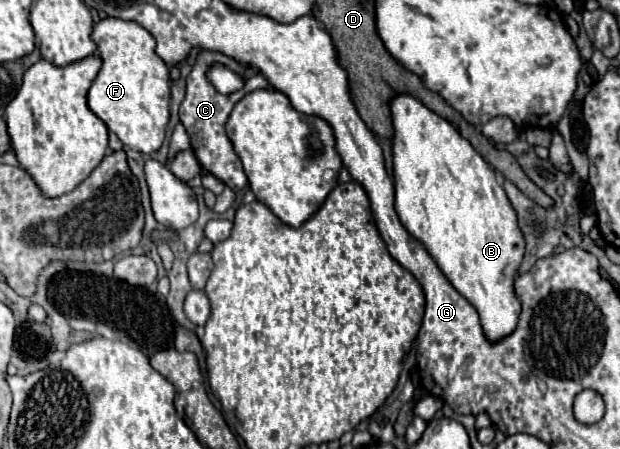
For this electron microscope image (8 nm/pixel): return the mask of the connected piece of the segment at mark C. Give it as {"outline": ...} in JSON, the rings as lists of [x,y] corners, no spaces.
{"outline":[[[202,51],[202,53],[198,55],[198,61],[194,63],[192,73],[190,73],[188,79],[186,79],[186,97],[184,97],[182,105],[180,105],[180,121],[182,121],[182,125],[184,125],[186,131],[188,131],[188,137],[190,137],[190,143],[192,143],[192,151],[194,151],[194,155],[198,157],[198,161],[202,163],[202,167],[204,167],[208,173],[212,173],[216,179],[220,179],[226,187],[238,191],[238,189],[242,189],[242,187],[246,185],[246,175],[244,175],[244,171],[242,171],[242,163],[240,163],[240,159],[238,159],[238,155],[236,155],[234,149],[232,149],[232,143],[230,143],[228,137],[226,137],[224,125],[226,125],[226,121],[228,121],[228,115],[230,115],[232,107],[234,107],[246,93],[250,93],[250,91],[254,91],[254,89],[264,89],[264,87],[268,87],[268,83],[266,83],[266,79],[264,79],[262,75],[256,75],[256,77],[246,79],[246,81],[250,81],[250,87],[242,87],[240,91],[234,91],[234,93],[230,93],[230,95],[222,95],[222,93],[216,91],[216,87],[208,81],[208,75],[206,75],[208,69],[214,67],[214,65],[224,65],[224,67],[228,67],[230,71],[238,73],[240,77],[244,77],[244,71],[246,71],[240,63],[236,63],[234,59],[230,59],[230,57],[222,55],[222,53]]]}

